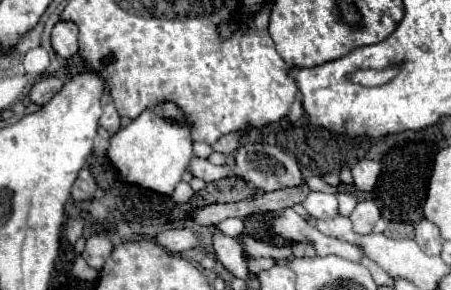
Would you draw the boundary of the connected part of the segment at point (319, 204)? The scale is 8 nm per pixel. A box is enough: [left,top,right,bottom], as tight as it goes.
[303,191,337,219]

